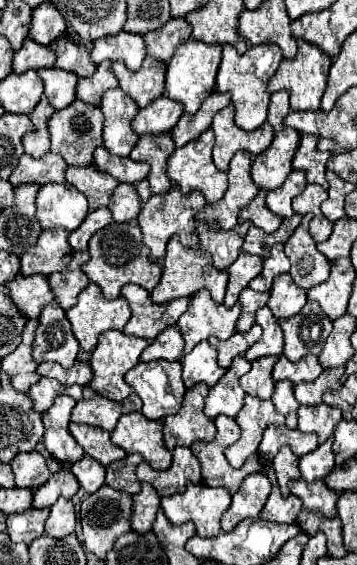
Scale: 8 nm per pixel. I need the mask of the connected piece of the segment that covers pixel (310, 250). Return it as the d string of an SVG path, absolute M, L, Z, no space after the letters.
M310 214L302 216L300 226L294 230L290 240L284 244L286 256L292 262L290 276L304 290L316 286L318 282L324 282L330 274L330 260L322 252L316 250L316 242L308 232L310 220L312 220Z

